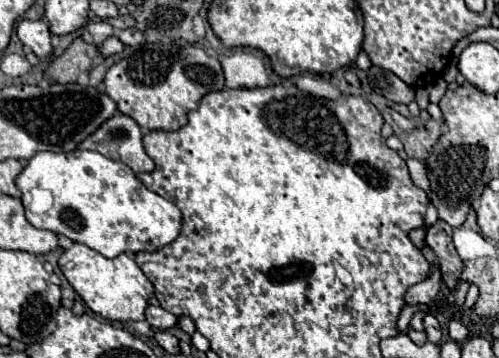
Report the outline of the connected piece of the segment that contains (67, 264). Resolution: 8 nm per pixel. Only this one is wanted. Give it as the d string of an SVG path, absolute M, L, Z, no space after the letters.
M74 243L68 251L64 251L58 263L64 277L74 287L74 291L100 317L122 323L144 319L144 309L148 307L148 301L154 297L154 287L130 255L124 253L114 259L106 259L94 249Z

